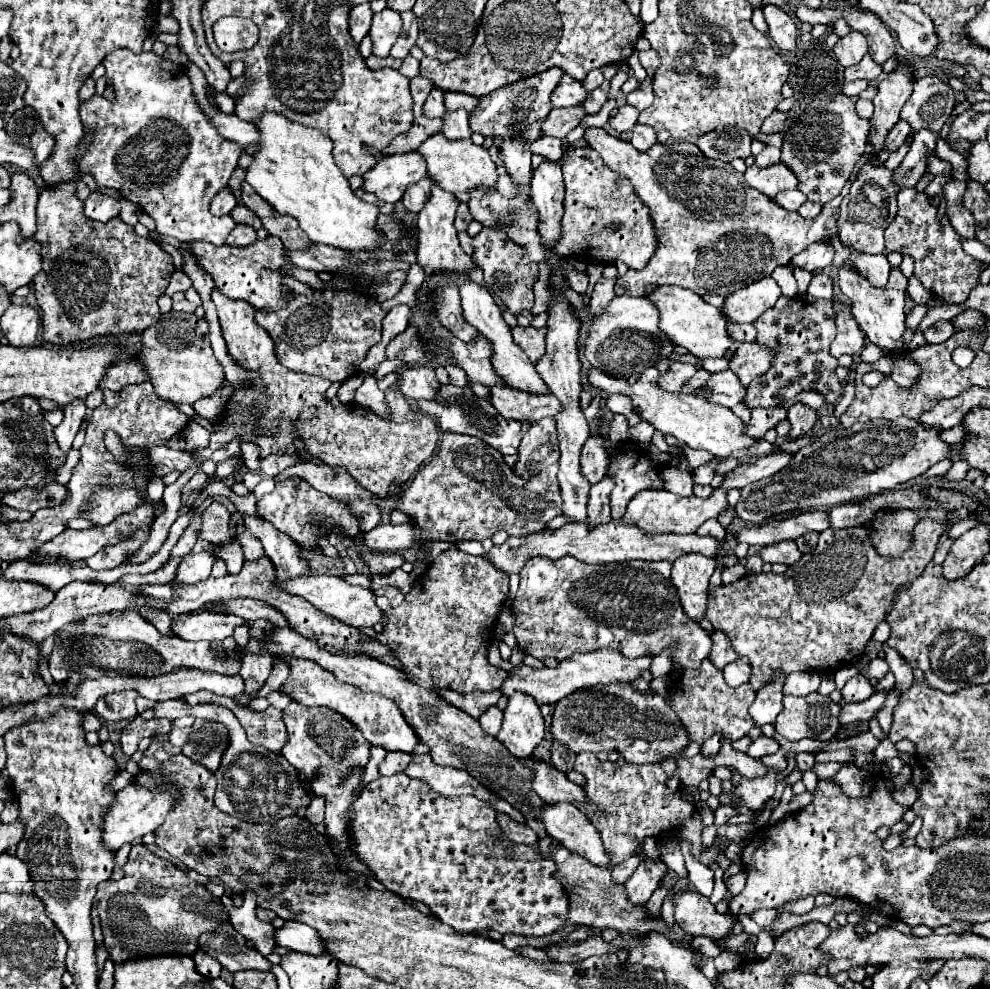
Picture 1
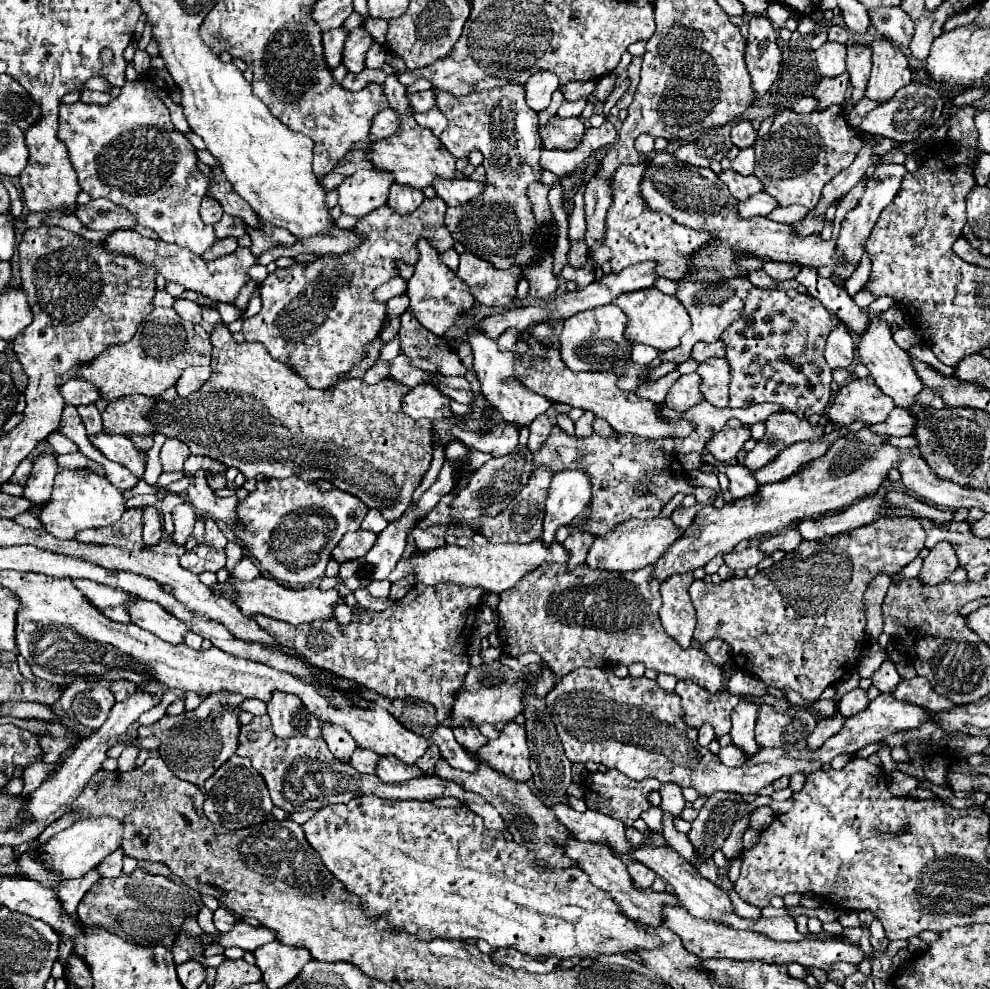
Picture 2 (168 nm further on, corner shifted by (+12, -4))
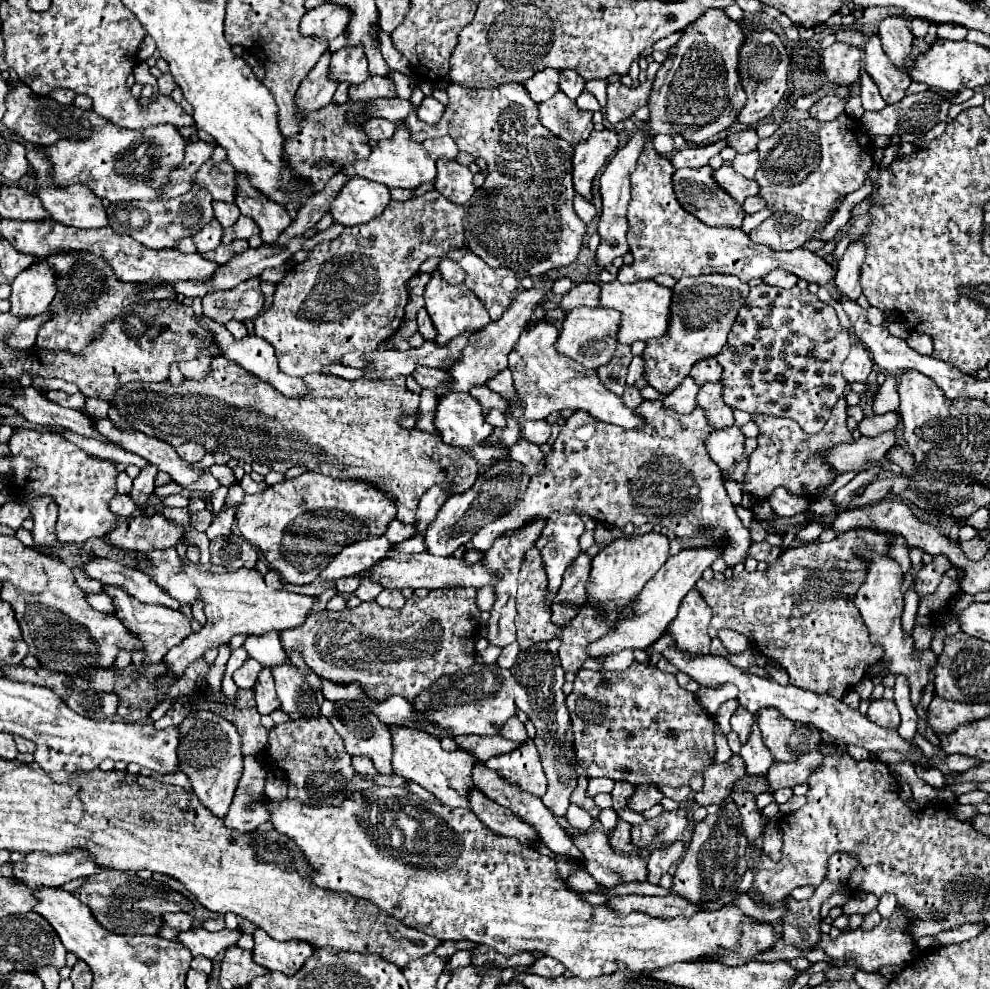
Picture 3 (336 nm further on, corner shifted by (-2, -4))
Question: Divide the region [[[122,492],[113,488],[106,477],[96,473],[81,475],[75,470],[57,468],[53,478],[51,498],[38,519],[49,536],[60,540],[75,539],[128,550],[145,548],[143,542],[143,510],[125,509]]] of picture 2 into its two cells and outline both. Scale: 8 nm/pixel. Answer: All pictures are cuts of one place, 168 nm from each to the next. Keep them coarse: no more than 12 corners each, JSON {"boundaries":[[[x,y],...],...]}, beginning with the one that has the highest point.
{"boundaries":[[[57,468],[38,519],[49,536],[75,539],[127,510],[106,477]],[[128,509],[107,527],[86,529],[75,540],[145,548],[143,510]]]}

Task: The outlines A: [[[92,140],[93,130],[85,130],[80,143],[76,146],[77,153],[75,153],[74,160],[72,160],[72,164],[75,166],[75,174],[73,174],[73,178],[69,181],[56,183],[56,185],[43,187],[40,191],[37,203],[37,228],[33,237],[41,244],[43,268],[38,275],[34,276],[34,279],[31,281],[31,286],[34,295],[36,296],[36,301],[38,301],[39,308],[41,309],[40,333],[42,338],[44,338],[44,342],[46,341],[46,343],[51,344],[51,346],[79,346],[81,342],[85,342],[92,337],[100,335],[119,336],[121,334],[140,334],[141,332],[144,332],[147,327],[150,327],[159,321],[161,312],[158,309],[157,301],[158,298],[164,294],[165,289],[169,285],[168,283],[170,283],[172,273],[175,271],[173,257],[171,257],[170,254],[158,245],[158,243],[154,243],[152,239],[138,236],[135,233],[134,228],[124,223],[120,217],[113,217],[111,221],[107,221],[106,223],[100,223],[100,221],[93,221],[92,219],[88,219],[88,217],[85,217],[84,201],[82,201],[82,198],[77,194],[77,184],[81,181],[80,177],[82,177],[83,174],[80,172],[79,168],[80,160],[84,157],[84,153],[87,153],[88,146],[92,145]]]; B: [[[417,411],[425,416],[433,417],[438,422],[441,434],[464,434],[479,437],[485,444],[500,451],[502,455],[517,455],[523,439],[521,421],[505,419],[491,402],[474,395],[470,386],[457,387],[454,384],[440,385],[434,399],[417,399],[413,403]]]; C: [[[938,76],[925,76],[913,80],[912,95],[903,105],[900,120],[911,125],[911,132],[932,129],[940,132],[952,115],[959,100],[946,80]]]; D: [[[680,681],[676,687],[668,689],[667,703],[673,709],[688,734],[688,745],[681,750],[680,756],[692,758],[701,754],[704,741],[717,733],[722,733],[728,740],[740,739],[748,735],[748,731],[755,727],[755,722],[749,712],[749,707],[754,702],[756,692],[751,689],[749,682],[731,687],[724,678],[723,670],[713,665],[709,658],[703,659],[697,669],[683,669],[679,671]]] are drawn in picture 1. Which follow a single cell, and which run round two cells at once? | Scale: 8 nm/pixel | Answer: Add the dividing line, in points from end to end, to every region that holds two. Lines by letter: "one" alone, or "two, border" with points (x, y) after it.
A: one
B: one
C: one
D: one

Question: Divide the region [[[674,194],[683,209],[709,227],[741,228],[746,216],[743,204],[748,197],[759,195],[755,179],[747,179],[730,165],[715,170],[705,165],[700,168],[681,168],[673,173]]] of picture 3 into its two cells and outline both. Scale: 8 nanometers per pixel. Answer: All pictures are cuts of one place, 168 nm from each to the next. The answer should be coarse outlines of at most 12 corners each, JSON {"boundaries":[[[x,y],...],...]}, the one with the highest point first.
{"boundaries":[[[712,167],[673,173],[676,199],[709,227],[741,228],[743,204]],[[730,165],[715,170],[719,188],[741,204],[759,195],[756,180]]]}

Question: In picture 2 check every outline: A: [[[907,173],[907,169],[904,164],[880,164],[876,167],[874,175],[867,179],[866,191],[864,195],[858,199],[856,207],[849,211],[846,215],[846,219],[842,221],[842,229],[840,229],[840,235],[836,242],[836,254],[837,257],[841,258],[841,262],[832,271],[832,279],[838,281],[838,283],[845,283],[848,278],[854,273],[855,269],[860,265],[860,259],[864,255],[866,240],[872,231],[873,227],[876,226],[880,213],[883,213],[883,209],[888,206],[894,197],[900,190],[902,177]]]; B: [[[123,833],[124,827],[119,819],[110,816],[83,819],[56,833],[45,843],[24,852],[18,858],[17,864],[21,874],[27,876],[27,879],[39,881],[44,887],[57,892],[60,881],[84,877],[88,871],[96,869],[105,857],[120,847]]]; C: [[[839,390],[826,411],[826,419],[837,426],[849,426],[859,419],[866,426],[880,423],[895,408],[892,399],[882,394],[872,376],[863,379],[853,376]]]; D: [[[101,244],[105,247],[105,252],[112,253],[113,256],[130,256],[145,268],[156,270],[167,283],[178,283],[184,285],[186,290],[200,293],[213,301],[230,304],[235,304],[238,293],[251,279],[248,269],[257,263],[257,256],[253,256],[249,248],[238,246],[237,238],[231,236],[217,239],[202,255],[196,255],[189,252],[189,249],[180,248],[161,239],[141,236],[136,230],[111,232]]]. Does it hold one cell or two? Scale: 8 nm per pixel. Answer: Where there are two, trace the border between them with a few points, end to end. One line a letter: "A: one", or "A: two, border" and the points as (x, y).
A: one
B: two, border (33, 849), (30, 855), (31, 859), (39, 863), (47, 871), (59, 875), (63, 879)
C: one
D: two, border (239, 246), (232, 252), (212, 259), (205, 259), (200, 255)

